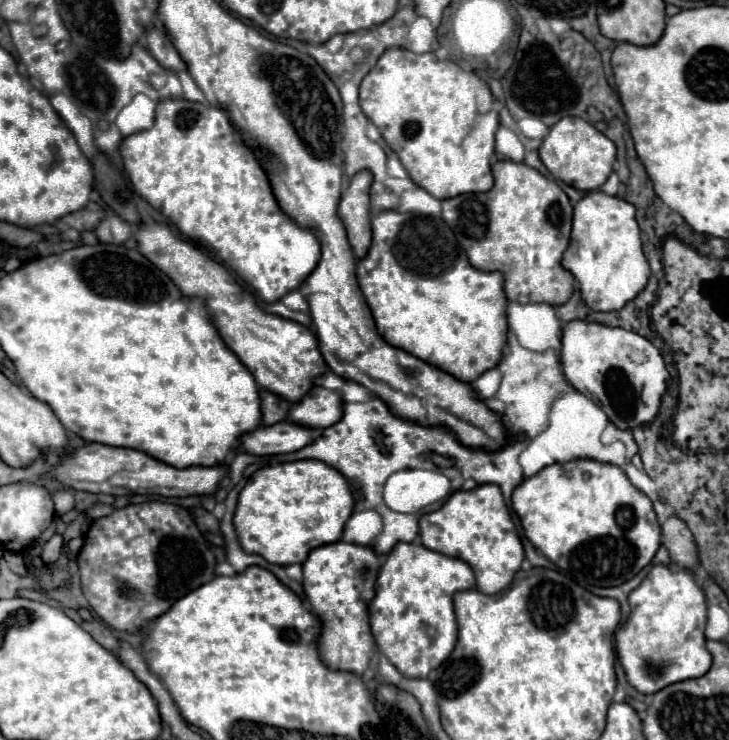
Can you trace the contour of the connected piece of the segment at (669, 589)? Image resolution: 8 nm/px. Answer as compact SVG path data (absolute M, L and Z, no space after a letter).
M652 566L642 584L632 590L628 602L632 614L616 632L616 654L630 686L640 694L656 694L670 684L700 678L710 670L712 656L704 646L704 592L696 586L690 572L672 572L668 566Z

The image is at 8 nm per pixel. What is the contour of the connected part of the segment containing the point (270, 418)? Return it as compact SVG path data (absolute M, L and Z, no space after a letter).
M260 390L262 396L262 424L264 426L272 426L276 422L282 422L288 416L290 410L290 402L286 402L284 398L268 392L268 390Z

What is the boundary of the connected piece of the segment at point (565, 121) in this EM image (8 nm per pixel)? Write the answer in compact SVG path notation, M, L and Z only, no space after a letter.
M566 116L558 124L554 124L538 152L540 152L540 160L556 180L562 180L584 192L598 190L608 180L612 172L612 164L616 160L614 142L606 138L602 132L598 132L586 120L574 116Z

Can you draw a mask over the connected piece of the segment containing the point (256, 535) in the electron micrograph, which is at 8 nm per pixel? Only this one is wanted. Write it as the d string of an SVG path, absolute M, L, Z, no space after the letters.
M296 460L266 466L252 474L238 496L234 528L244 552L260 554L270 564L302 564L310 550L342 538L342 528L354 512L348 480L320 460Z

